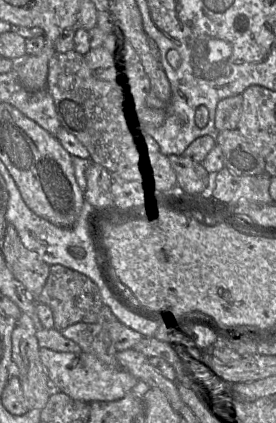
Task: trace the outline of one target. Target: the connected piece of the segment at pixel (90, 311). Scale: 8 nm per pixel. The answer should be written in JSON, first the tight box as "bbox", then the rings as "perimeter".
{"bbox":[36,265,104,331],"perimeter":[[[62,265],[50,266],[49,276],[36,303],[49,306],[53,313],[54,328],[62,331],[78,322],[96,323],[98,313],[104,305],[98,286],[87,276]]]}

